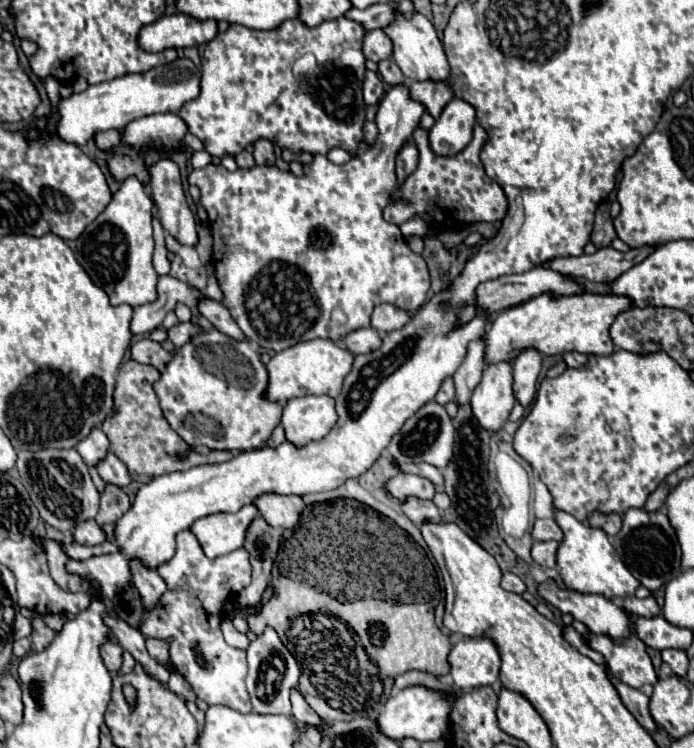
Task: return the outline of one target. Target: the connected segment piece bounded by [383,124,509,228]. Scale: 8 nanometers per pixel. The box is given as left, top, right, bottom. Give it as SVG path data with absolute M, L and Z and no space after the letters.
M475 124L473 140L455 156L437 156L429 148L429 134L423 128L415 128L413 142L419 148L419 166L405 180L403 186L395 188L389 204L383 208L383 218L391 224L403 224L413 216L429 216L437 228L459 228L475 222L497 222L507 216L509 200L503 188L493 182L479 160L479 152L487 140L487 132Z

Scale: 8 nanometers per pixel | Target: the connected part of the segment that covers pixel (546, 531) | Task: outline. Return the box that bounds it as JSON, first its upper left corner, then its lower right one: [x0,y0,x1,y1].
[531,518,563,542]

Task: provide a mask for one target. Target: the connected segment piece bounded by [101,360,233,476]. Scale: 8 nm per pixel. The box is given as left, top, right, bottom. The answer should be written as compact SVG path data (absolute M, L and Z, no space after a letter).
M127 360L117 374L117 382L115 382L115 392L113 392L113 414L107 416L101 424L101 430L107 434L107 438L111 440L111 452L125 462L127 466L127 458L141 458L139 462L145 462L143 458L147 458L147 462L151 464L153 476L161 476L161 474L169 474L169 472L179 472L179 470L189 470L193 466L199 464L219 464L219 462L227 462L233 458L231 452L217 452L213 450L211 454L203 456L195 450L189 450L189 458L187 460L177 460L177 454L185 452L185 442L181 440L181 436L169 428L167 420L161 414L159 408L159 400L153 392L153 382L159 378L157 368L153 366L145 366L133 360Z

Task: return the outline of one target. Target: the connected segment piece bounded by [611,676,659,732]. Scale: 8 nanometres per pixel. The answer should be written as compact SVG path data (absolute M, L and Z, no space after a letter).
M611 676L611 682L615 684L615 688L617 688L617 692L619 692L621 700L623 700L623 704L625 704L625 706L629 708L629 712L637 718L637 722L639 722L645 730L657 732L659 726L655 724L655 720L653 720L653 716L651 716L651 712L649 712L649 698L647 698L645 694L641 694L639 690L627 686L627 684L617 682L613 676Z

